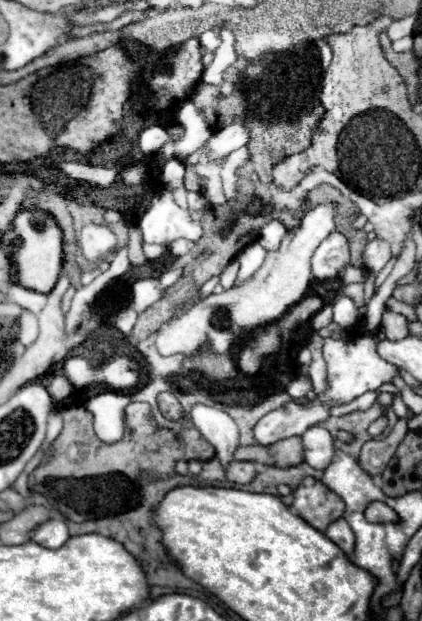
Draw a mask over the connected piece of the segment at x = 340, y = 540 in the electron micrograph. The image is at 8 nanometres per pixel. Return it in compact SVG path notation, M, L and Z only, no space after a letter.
M344 518L334 520L326 528L324 536L330 538L336 546L340 546L346 554L352 554L352 550L354 550L354 532L350 532L350 526L348 526L348 522Z

